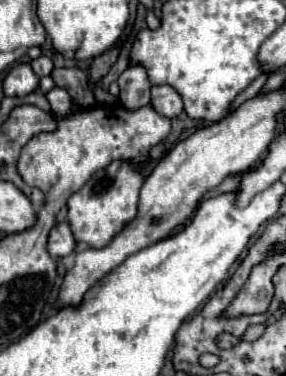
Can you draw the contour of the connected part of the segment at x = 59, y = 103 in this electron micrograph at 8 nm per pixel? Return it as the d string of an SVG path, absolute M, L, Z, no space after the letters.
M54 87L50 93L46 93L46 99L50 101L50 107L52 107L52 113L58 117L58 119L62 119L62 117L68 117L70 113L72 113L72 99L70 99L70 95L64 91L64 89L60 89L60 87Z

